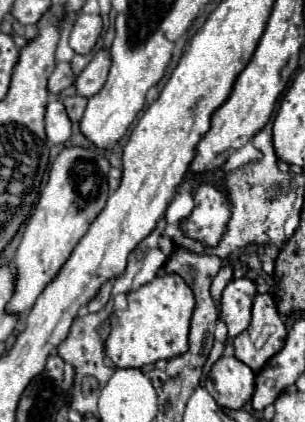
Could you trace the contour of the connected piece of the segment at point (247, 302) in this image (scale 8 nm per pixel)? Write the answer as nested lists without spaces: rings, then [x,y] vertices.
[[[237,278],[227,284],[221,296],[221,318],[229,328],[229,340],[241,334],[251,322],[251,306],[257,296],[257,284],[249,278]]]

